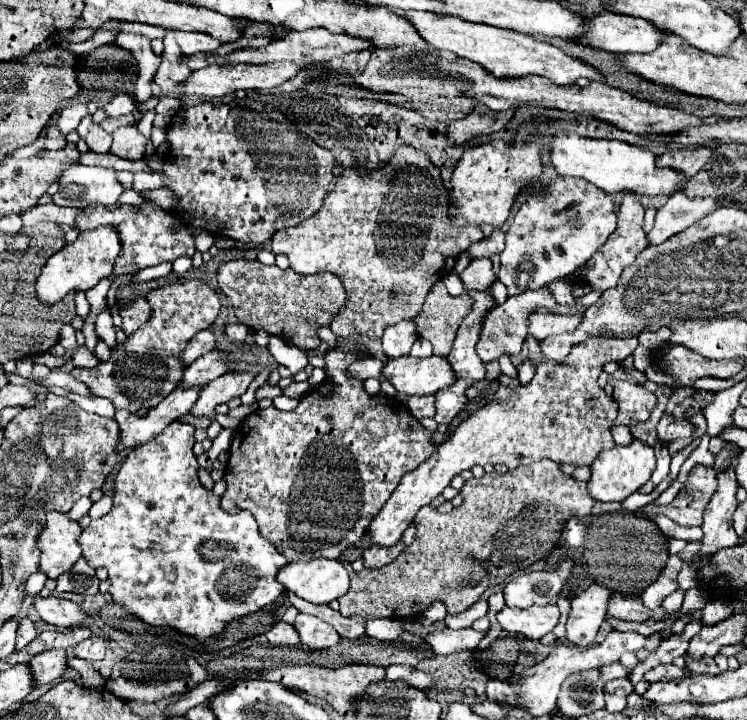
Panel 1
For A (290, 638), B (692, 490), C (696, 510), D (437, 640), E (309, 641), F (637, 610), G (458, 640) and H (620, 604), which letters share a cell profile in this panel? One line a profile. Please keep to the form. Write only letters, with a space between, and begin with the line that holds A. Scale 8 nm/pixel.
A
B C
D G
E
F H

